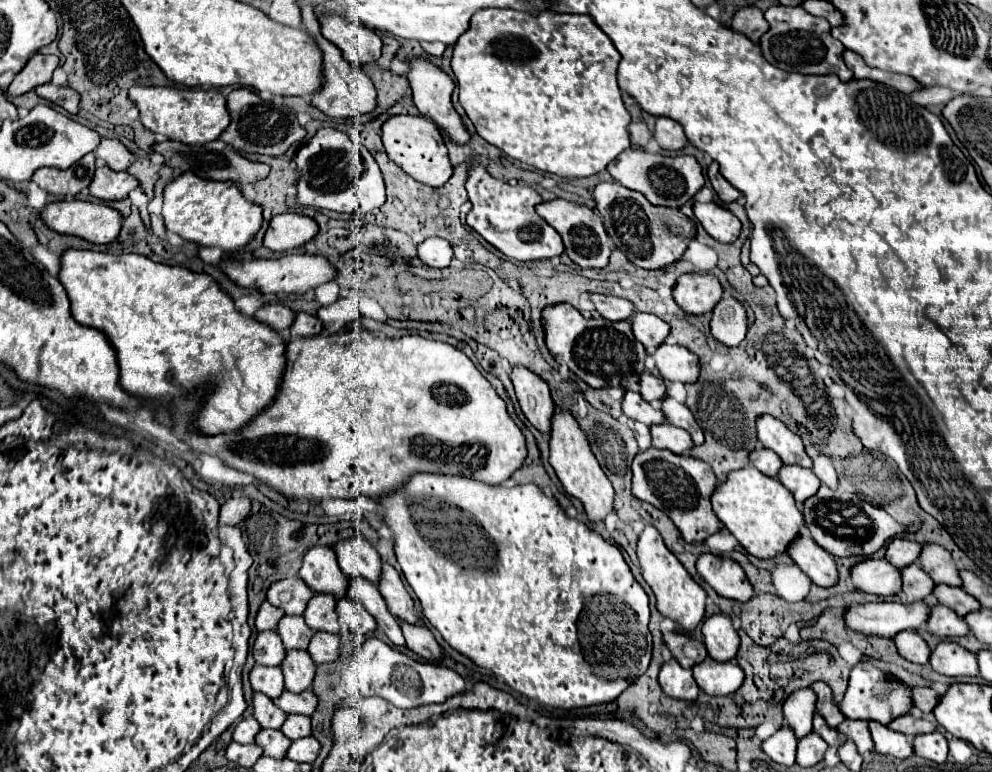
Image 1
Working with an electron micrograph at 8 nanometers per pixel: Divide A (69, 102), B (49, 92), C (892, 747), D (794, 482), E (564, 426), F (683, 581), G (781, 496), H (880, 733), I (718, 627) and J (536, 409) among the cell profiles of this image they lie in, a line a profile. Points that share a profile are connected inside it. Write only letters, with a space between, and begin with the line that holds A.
A B
C H
D
E
F
G
I
J

